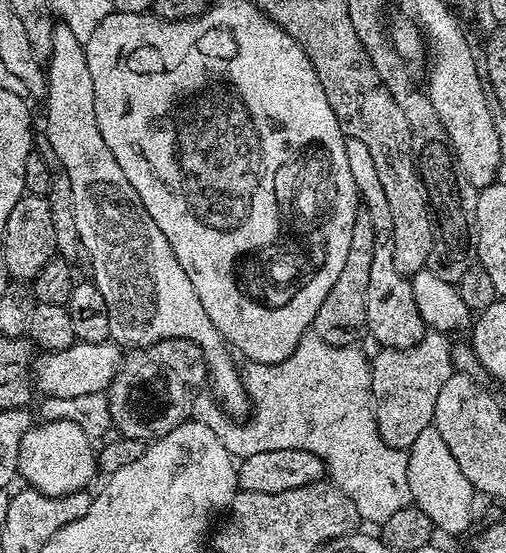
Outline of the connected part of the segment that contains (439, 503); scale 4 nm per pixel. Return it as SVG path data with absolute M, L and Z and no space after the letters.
M434 427L418 434L418 439L408 450L406 479L410 483L408 496L411 504L417 505L430 519L433 530L444 533L464 533L472 525L472 504L478 500L478 494L472 488L470 479L462 475L462 467L450 455L450 447L438 435Z

